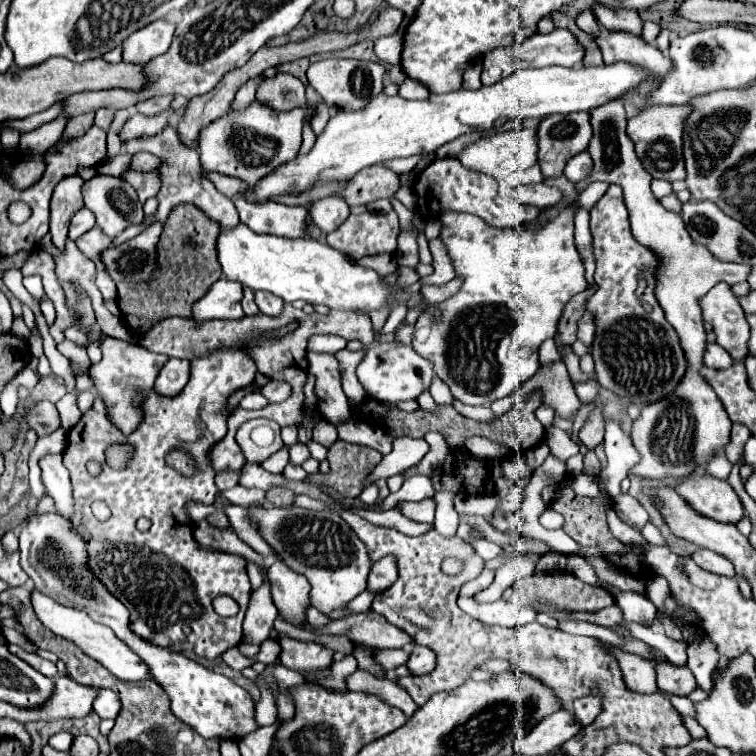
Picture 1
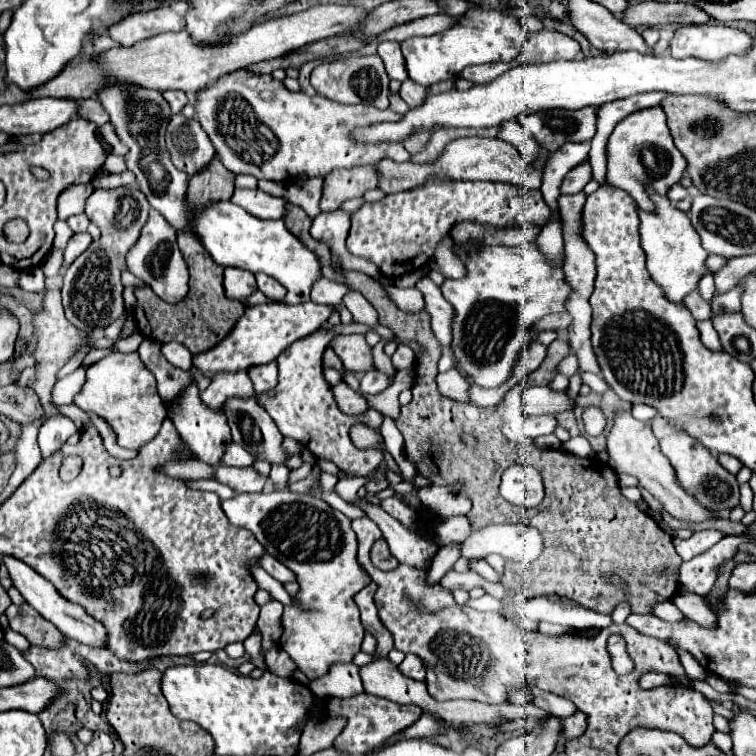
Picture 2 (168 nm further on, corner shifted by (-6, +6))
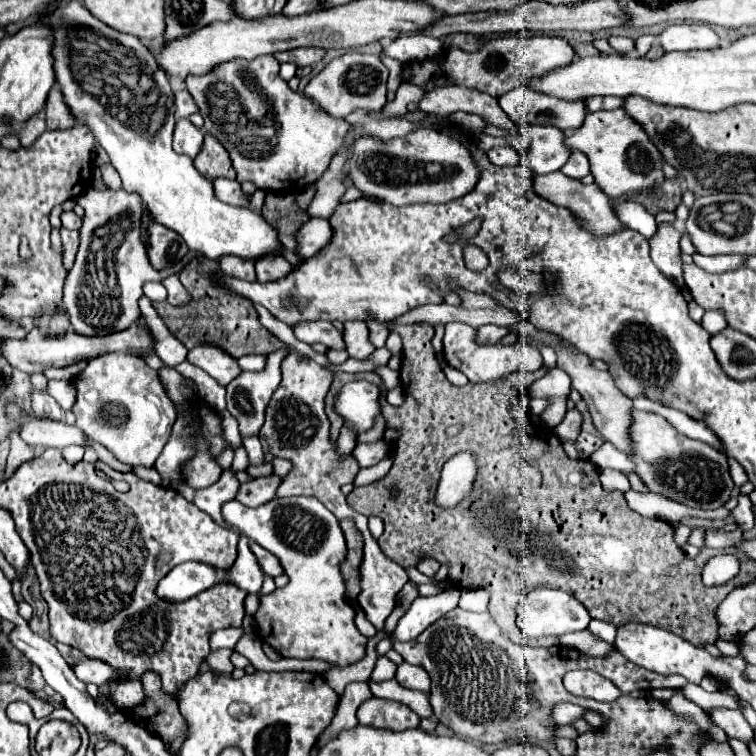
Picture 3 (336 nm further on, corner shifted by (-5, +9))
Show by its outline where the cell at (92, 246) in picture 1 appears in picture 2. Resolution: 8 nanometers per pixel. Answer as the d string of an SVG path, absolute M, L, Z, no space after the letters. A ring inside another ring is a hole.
M81 232L81 234L73 234L67 248L65 248L65 260L63 260L63 268L67 268L81 252L87 250L87 246L91 244L91 236L89 232Z

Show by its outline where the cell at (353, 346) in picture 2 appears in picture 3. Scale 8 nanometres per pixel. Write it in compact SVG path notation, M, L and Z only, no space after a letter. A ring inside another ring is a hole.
M326 321L326 323L304 323L300 327L294 327L294 335L296 335L296 339L300 339L308 345L322 343L330 349L346 349L342 331L338 331L330 321Z

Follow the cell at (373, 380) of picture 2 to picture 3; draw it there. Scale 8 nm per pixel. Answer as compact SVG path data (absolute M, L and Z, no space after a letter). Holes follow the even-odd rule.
M368 381L346 383L338 395L336 409L344 421L354 423L356 433L370 429L378 415L378 387Z

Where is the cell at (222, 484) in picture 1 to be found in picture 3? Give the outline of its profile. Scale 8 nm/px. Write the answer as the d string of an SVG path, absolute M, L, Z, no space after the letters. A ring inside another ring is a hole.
M227 411L220 412L222 419L223 438L227 440L234 448L242 447L242 438L238 429L238 423L234 417Z

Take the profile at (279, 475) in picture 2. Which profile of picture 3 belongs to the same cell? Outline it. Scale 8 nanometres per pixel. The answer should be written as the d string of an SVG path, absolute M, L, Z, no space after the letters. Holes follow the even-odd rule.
M258 437L244 439L244 449L248 453L250 465L262 465L264 463L264 451L262 451L262 443Z

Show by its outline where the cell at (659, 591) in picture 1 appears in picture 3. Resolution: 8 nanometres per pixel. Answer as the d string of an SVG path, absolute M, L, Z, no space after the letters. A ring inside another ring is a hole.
M712 707L710 709L710 717L712 721L722 727L726 731L728 737L736 737L736 739L742 739L744 743L752 741L754 733L752 733L752 727L750 723L744 719L744 715L736 709L726 709L726 707Z

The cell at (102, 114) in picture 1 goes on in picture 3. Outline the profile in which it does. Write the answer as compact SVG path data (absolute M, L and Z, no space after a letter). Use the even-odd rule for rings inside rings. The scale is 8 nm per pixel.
M52 87L46 101L46 123L48 129L70 129L76 125L76 117L70 113L64 95L58 87Z

